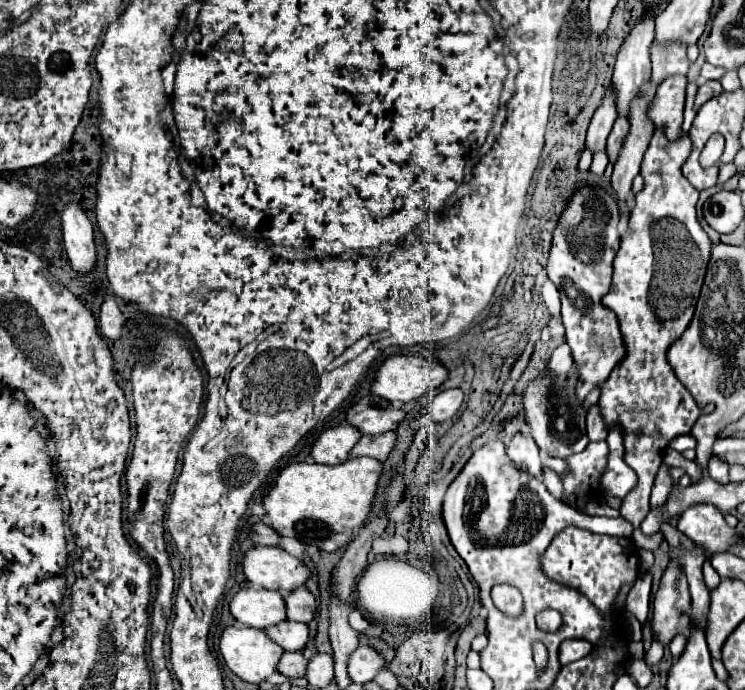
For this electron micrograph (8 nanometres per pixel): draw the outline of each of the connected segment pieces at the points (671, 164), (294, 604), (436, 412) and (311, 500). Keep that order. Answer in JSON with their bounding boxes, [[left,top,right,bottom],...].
[[598,132,712,528],[284,586,316,624],[428,388,464,422],[262,458,382,552]]

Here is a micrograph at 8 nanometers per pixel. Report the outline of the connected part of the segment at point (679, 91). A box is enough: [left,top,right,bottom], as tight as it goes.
[650,76,686,140]

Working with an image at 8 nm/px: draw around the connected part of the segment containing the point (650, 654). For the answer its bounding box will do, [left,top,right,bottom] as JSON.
[644,638,664,664]

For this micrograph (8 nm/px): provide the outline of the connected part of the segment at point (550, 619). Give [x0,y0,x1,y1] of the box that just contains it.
[536,610,560,632]

